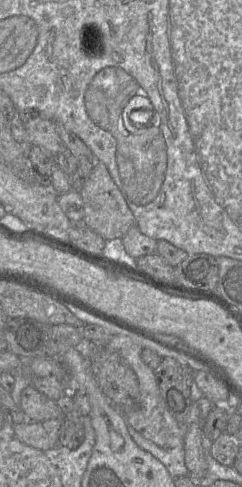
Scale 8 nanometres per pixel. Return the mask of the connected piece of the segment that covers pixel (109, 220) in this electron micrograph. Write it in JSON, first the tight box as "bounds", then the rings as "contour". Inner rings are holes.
{"bounds":[80,161,136,241],"contour":[[[97,161],[80,191],[84,203],[83,223],[106,241],[122,239],[136,224],[135,217],[103,162]]]}

